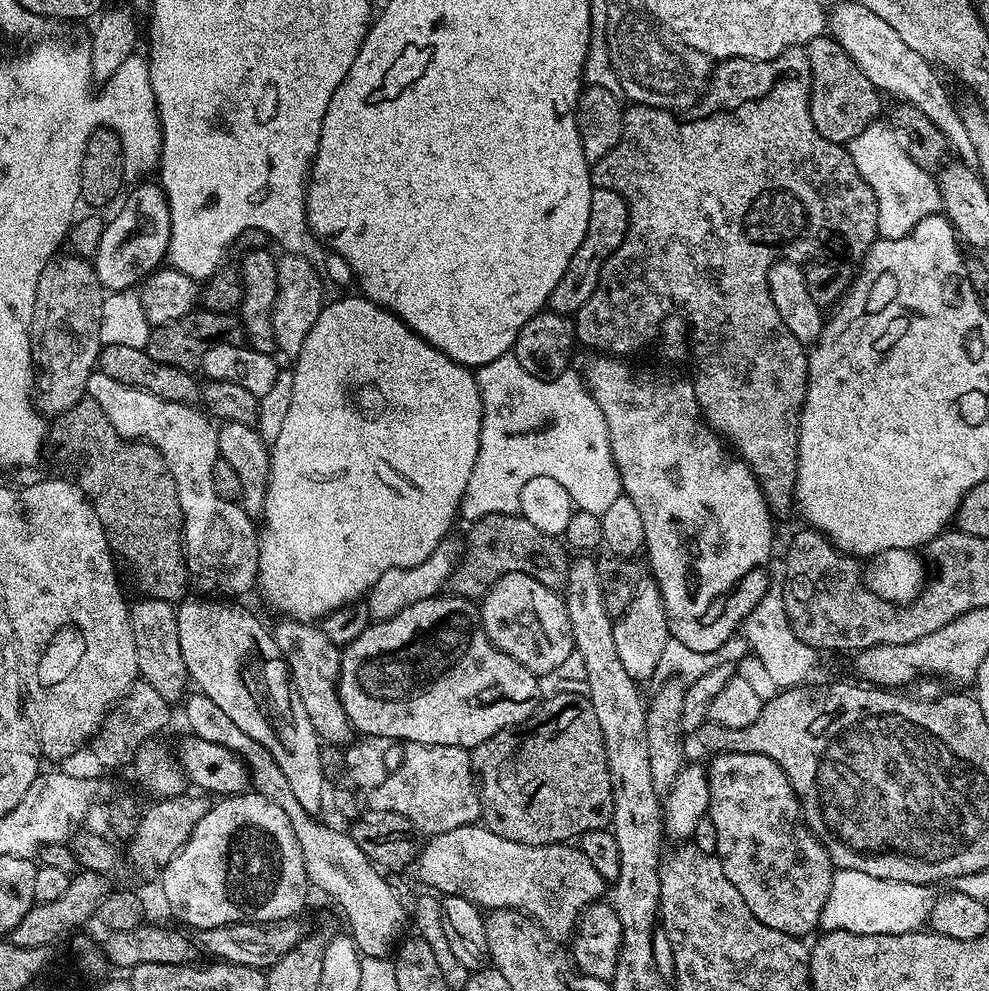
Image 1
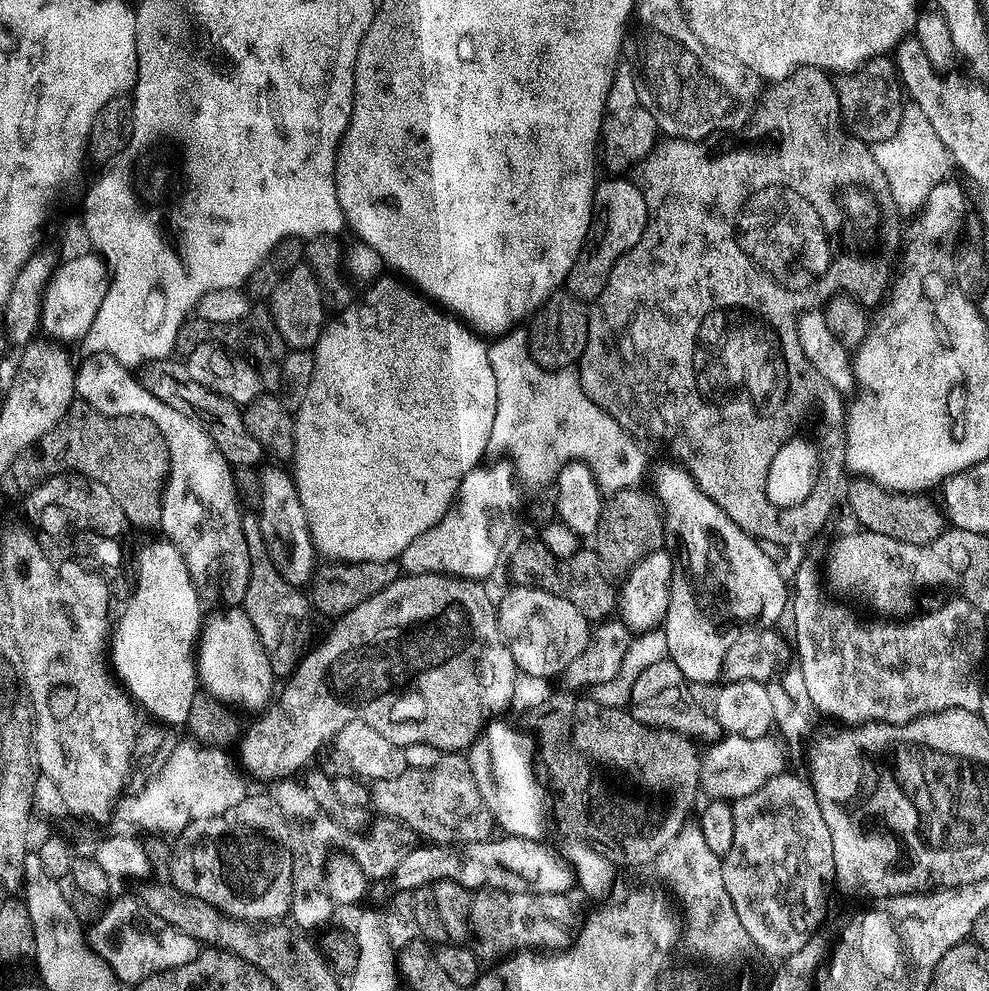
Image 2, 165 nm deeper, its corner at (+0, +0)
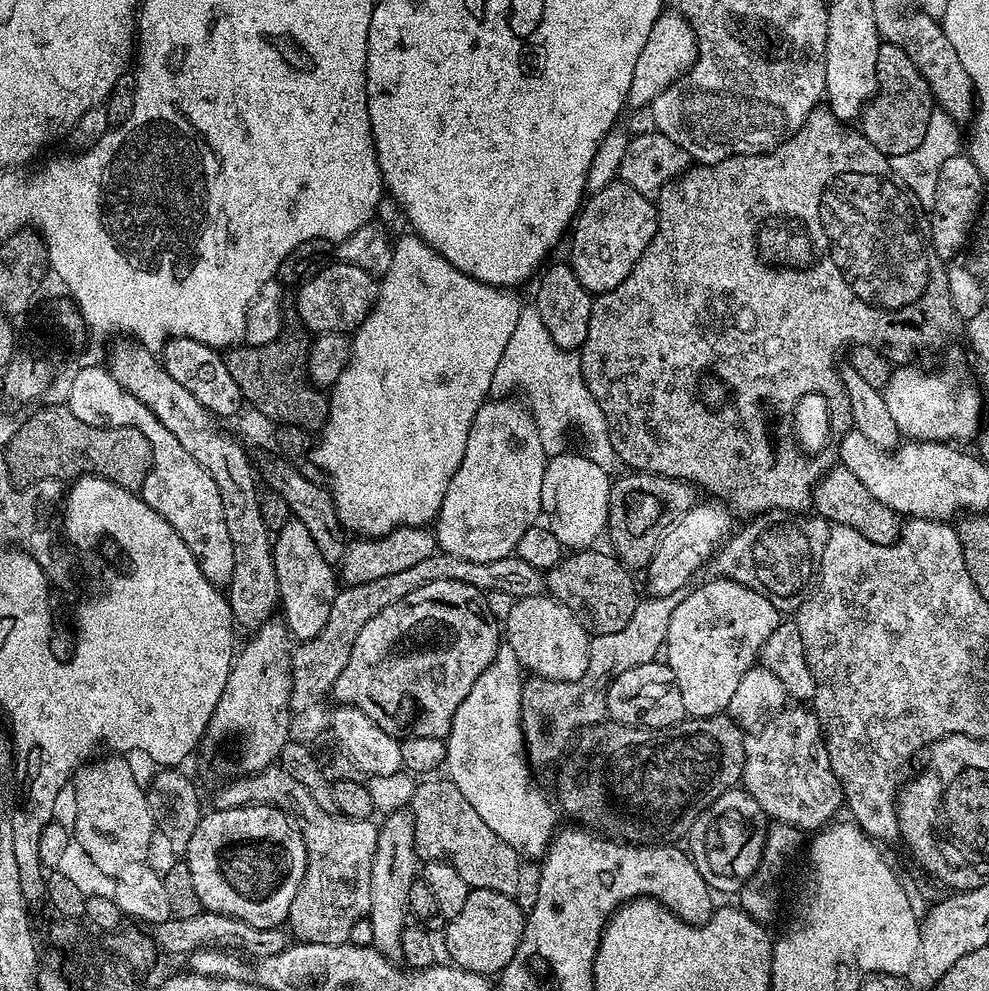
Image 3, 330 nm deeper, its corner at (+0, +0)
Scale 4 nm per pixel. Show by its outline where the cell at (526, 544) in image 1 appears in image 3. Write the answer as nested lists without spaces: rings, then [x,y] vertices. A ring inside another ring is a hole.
[[[573,551],[559,564],[547,569],[546,592],[553,600],[565,604],[592,636],[601,636],[614,634],[628,625],[636,609],[638,595],[631,574],[624,569],[627,567],[615,555],[596,551]]]

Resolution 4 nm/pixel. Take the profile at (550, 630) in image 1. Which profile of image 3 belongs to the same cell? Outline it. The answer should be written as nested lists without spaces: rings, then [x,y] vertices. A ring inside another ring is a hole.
[[[547,594],[521,596],[513,604],[516,605],[502,623],[502,632],[506,645],[514,650],[521,667],[541,680],[580,680],[590,658],[590,633],[581,620],[565,604]]]

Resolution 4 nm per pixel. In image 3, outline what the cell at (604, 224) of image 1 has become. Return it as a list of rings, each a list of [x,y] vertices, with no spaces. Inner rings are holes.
[[[623,182],[607,184],[583,201],[570,232],[570,263],[578,282],[593,294],[614,290],[642,258],[656,233],[656,206]]]

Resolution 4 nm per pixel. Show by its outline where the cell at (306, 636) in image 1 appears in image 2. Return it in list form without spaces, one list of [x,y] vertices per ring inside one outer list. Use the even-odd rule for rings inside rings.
[[[248,514],[242,519],[242,530],[246,538],[246,546],[250,550],[250,586],[246,586],[246,598],[242,605],[244,612],[253,623],[258,638],[261,639],[276,678],[287,678],[292,675],[301,656],[309,647],[308,639],[312,636],[312,616],[314,609],[309,597],[301,589],[295,588],[274,566],[270,554],[266,550],[266,542],[262,538],[259,519]]]

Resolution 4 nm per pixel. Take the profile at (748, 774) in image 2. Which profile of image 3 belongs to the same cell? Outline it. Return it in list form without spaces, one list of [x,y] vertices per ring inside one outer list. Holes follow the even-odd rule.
[[[785,706],[763,727],[753,731],[744,745],[746,762],[742,787],[773,821],[812,834],[823,829],[833,819],[831,816],[842,808],[844,792],[830,766],[824,731],[815,711],[804,706]]]

